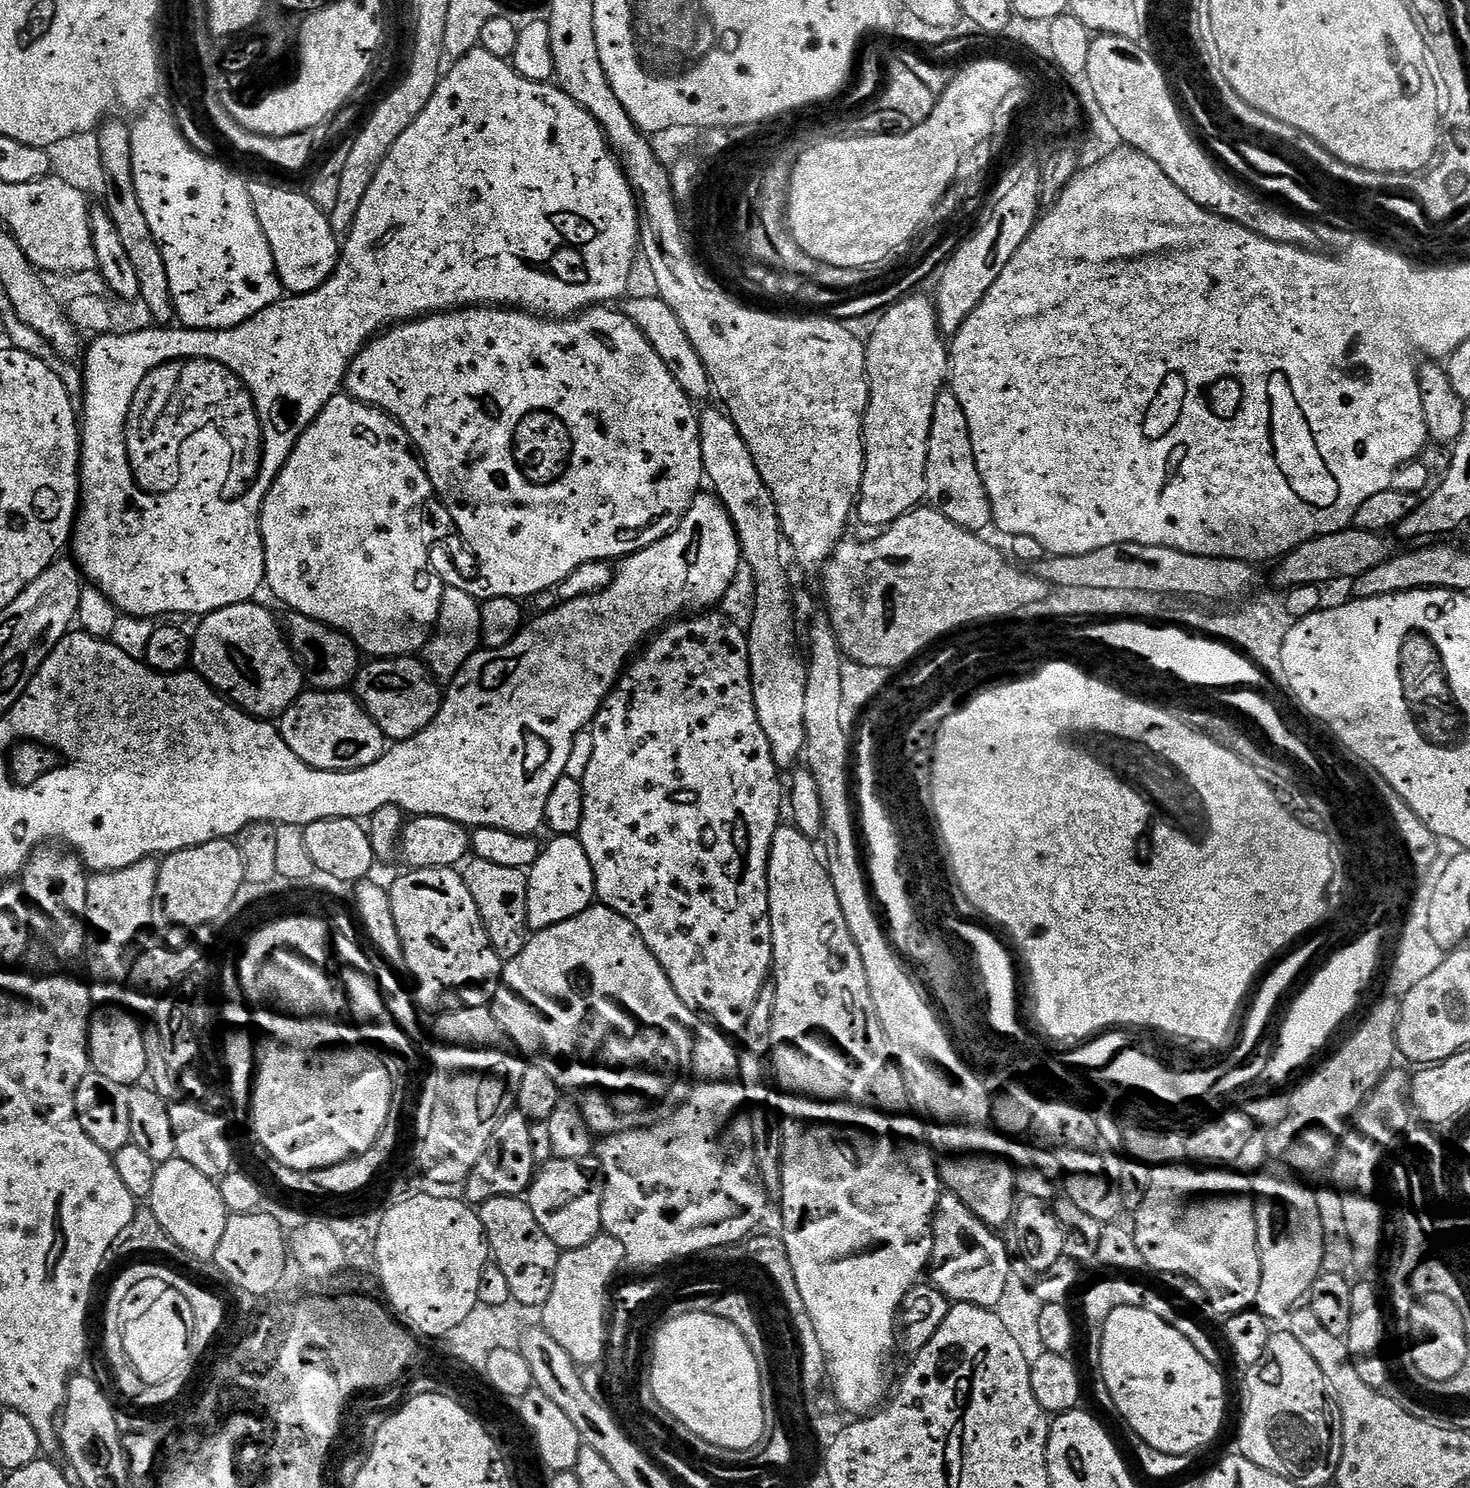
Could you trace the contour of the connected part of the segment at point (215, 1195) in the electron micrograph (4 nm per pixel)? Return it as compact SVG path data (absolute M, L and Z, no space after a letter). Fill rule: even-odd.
M179 1158L168 1160L157 1167L146 1204L154 1218L158 1218L158 1226L166 1230L181 1253L189 1252L196 1260L211 1261L215 1257L230 1215L217 1181L206 1178L206 1174L190 1166L190 1162Z

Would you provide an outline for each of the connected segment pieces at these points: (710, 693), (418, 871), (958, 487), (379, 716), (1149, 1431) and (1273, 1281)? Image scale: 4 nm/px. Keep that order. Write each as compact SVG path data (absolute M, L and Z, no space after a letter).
M708 610L703 614L692 614L687 618L677 619L675 622L669 623L667 626L659 629L647 641L646 647L625 667L621 677L617 680L616 685L612 688L612 693L604 700L604 705L598 710L598 714L592 719L590 725L590 733L592 732L592 757L588 760L588 765L584 768L584 776L582 775L582 783L584 785L584 813L582 814L582 826L578 833L580 844L586 850L586 858L590 858L590 866L594 870L594 878L596 879L596 900L601 905L610 910L614 910L618 914L622 914L631 920L632 924L638 930L638 934L646 942L646 946L654 954L654 958L662 966L662 970L670 978L670 982L674 986L674 990L678 994L678 998L682 998L682 1002L691 1012L705 1016L707 1023L711 1027L720 1029L725 1034L740 1034L750 1019L750 1012L754 1008L754 1004L758 1000L758 996L762 993L764 984L769 983L770 973L772 971L772 923L770 922L770 914L768 913L768 855L772 849L772 839L776 833L776 829L781 827L780 808L782 812L782 784L780 788L781 769L777 768L774 762L774 754L770 750L770 742L766 738L766 734L762 734L762 726L758 722L758 714L754 706L754 685L752 675L750 674L750 662L748 661L748 637L743 627L739 628L734 621L728 616L723 616L722 613L716 612L720 610Z
M416 868L405 873L390 884L388 897L404 947L404 968L416 983L415 1003L431 1014L491 1005L500 985L502 956L486 934L463 875L456 868Z
M950 390L941 391L934 402L934 418L930 426L930 442L926 458L926 496L931 507L939 510L946 518L950 518L950 522L966 530L980 534L985 531L984 527L992 524L992 498L982 482L982 474L974 458L974 446L970 442L970 426L966 422L966 410L962 410L962 402L958 402L958 398Z
M398 656L376 658L368 663L357 672L354 681L354 695L361 706L376 720L389 741L408 740L421 732L438 714L442 699L441 685L428 671L423 659Z
M1122 1306L1122 1310L1114 1310L1114 1314L1106 1318L1106 1326L1098 1337L1098 1344L1100 1344L1100 1376L1104 1379L1104 1388L1108 1391L1113 1406L1120 1411L1121 1418L1132 1427L1133 1437L1136 1440L1154 1446L1154 1450L1162 1454L1178 1454L1179 1456L1192 1456L1199 1448L1215 1442L1216 1435L1219 1434L1220 1427L1224 1424L1224 1380L1220 1377L1221 1369L1210 1366L1210 1362L1206 1362L1206 1358L1202 1358L1202 1354L1194 1350L1190 1341L1182 1334L1178 1334L1178 1330L1174 1330L1174 1326L1162 1322L1162 1318L1148 1313L1147 1310L1134 1310L1134 1306Z
M1260 1176L1251 1181L1256 1205L1256 1229L1258 1230L1258 1250L1262 1262L1262 1282L1258 1286L1255 1311L1261 1312L1269 1322L1283 1321L1292 1315L1296 1304L1307 1297L1309 1290L1320 1276L1323 1266L1323 1252L1326 1237L1321 1206L1316 1201L1312 1188L1303 1188L1292 1180L1280 1176Z

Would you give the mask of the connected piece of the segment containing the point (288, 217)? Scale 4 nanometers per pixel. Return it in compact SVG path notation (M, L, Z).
M255 182L249 183L248 189L254 202L254 214L266 234L266 242L270 242L283 291L288 294L316 292L318 286L334 274L342 251L341 241L326 213L318 210L303 191L291 192L288 188Z

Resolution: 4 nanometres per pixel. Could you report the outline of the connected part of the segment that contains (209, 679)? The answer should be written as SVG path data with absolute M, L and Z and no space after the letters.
M256 603L226 606L203 617L191 637L190 664L196 675L244 712L279 718L305 691L306 681L281 625L276 625L270 609Z

